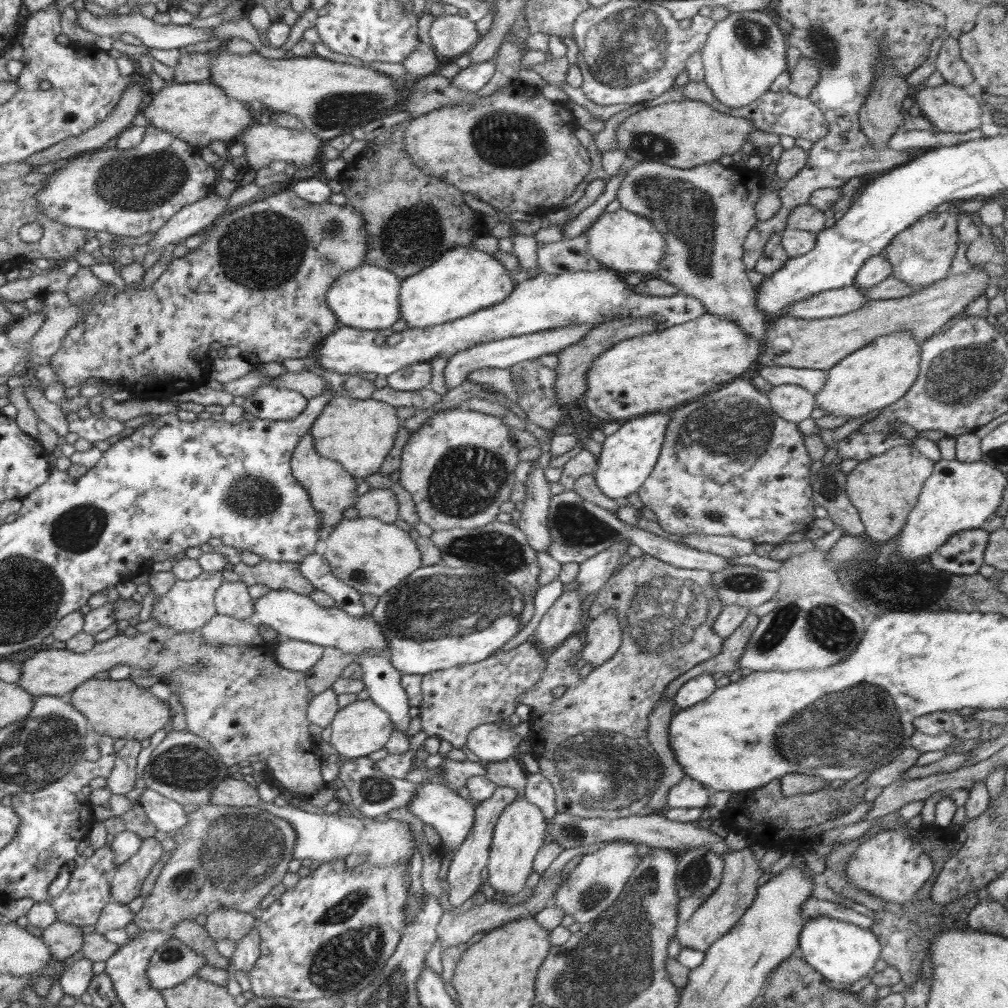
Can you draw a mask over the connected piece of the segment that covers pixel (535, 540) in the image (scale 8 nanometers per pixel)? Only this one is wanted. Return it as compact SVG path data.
M537 461L532 462L533 468L526 485L526 498L523 500L521 516L516 521L516 526L525 532L530 547L537 552L547 553L548 546L552 544L552 535L548 531L548 513L551 501L549 482L545 478Z

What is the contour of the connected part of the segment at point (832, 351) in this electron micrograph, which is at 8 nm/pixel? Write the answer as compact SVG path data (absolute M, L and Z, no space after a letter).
M973 265L966 274L948 275L928 286L916 288L912 295L897 299L866 301L862 308L845 315L814 320L781 316L768 328L766 340L760 348L758 362L763 367L772 364L827 371L851 352L868 346L880 336L905 331L914 341L922 344L948 320L964 311L970 302L982 296L988 284L990 276L986 270Z

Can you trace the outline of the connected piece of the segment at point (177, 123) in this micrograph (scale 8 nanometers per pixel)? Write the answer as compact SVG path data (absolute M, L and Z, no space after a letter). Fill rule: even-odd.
M210 82L173 84L168 83L160 90L148 92L148 97L142 107L143 114L149 118L150 125L166 131L174 137L186 141L188 144L202 150L214 140L230 141L244 128L255 124L256 114L246 103L232 99L218 87Z

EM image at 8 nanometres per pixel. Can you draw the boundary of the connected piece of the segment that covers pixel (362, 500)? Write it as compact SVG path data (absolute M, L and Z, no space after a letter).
M385 488L370 489L356 497L354 507L358 510L358 517L374 517L388 524L399 519L397 496Z

